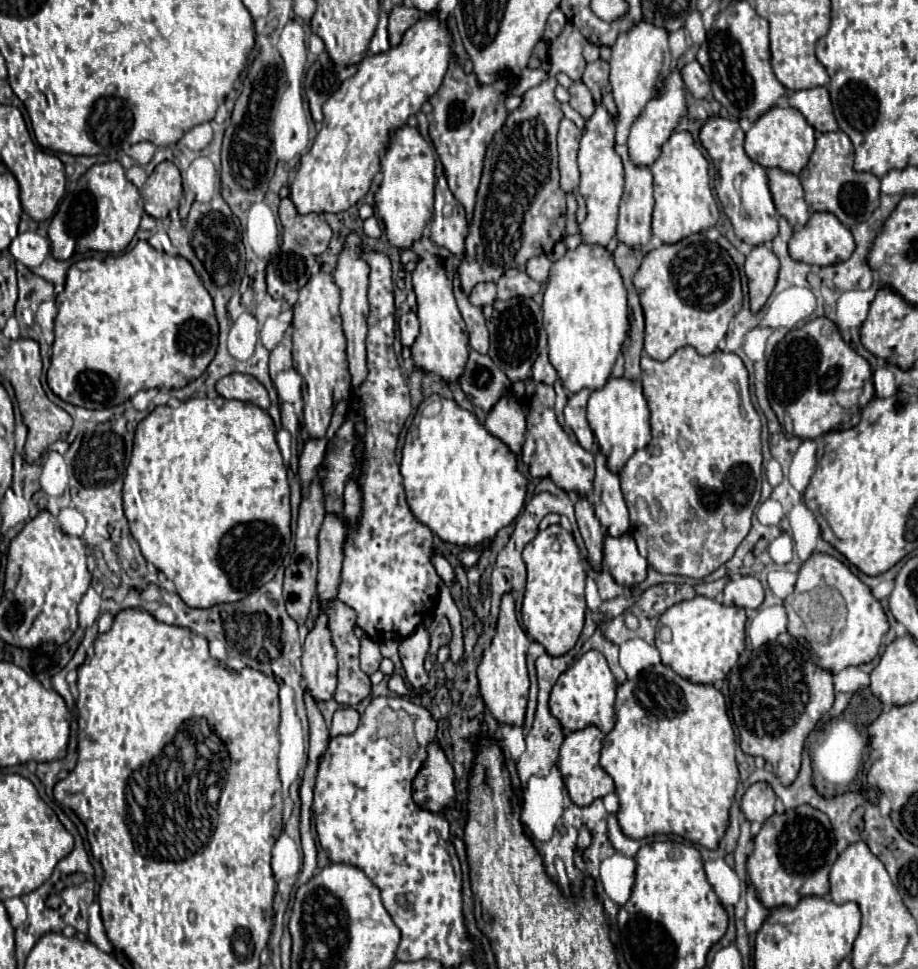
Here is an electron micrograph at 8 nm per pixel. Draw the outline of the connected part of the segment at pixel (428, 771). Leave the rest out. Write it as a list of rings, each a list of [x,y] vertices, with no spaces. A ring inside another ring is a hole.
[[[436,743],[428,745],[428,759],[418,771],[412,789],[416,805],[424,809],[444,811],[454,803],[454,771]]]

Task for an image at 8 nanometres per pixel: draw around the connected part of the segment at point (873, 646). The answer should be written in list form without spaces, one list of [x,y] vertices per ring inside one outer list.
[[[814,553],[810,555],[810,559],[802,565],[802,569],[798,571],[798,583],[796,583],[796,591],[794,593],[804,593],[810,591],[810,585],[830,585],[836,591],[840,591],[840,595],[846,601],[846,609],[848,609],[848,617],[846,617],[846,627],[826,645],[818,645],[818,655],[814,659],[814,663],[818,667],[822,667],[824,671],[830,671],[832,675],[840,673],[846,667],[858,667],[858,665],[866,665],[870,663],[882,643],[882,635],[888,631],[888,621],[886,621],[886,613],[880,607],[880,603],[872,597],[870,589],[838,559],[824,555],[824,553]]]

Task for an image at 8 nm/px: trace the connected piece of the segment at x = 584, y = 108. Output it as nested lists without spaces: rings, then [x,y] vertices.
[[[574,81],[568,93],[570,93],[570,101],[568,101],[570,107],[574,107],[584,119],[588,119],[594,113],[594,101],[588,87],[582,81]]]

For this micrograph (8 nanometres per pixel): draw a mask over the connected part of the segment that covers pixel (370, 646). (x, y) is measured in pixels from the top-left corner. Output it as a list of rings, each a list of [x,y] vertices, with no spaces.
[[[364,637],[362,641],[362,649],[360,649],[360,667],[364,673],[372,675],[378,671],[378,665],[382,661],[382,655],[378,651],[378,643],[374,643],[370,637]]]

